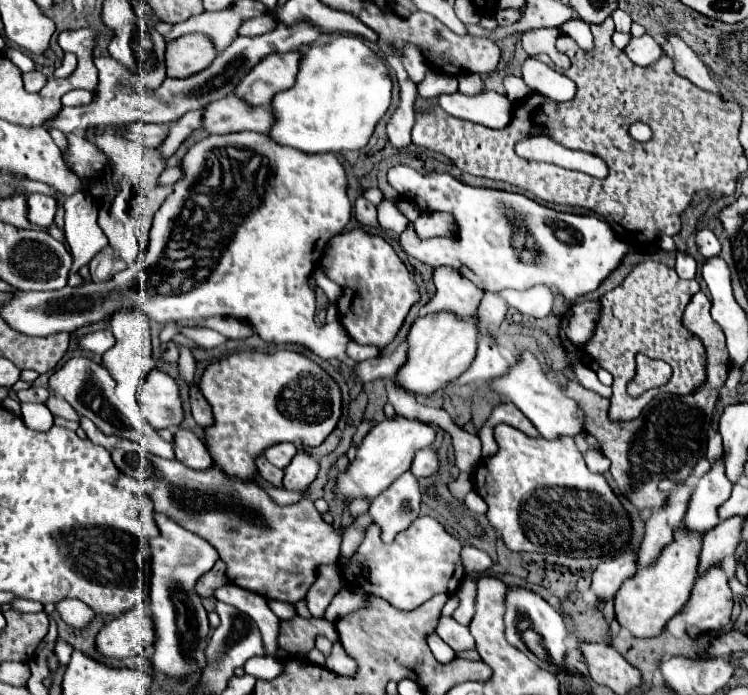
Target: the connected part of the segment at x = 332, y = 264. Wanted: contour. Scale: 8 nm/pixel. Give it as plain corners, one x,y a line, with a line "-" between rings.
354,227
350,233
334,237
328,243
320,265
326,269
326,275
340,285
342,295
336,303
338,321
350,339
360,345
374,345
382,351
400,331
412,305
420,301
420,287
396,255
394,247
380,235
364,231
364,227

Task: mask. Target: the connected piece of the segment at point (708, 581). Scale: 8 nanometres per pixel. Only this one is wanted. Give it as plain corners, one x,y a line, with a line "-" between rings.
712,567
702,579
696,581
692,595
680,611
686,621
686,633
698,639
706,633
716,633
726,627
732,617
732,591
722,567

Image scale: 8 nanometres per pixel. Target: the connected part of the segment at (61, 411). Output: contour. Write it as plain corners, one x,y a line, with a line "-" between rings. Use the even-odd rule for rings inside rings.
50,396
46,401
46,406
53,416
59,416
67,420
78,421
78,413
72,409
70,404
57,396

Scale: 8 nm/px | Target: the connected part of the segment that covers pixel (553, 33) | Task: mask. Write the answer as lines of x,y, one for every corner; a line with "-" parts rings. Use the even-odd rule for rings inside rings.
548,27
548,29
530,29
526,33
522,33
522,47
528,55
540,55
546,53
554,65
558,69
568,69
568,57
564,53
560,53
556,48
557,38
560,36
556,27

